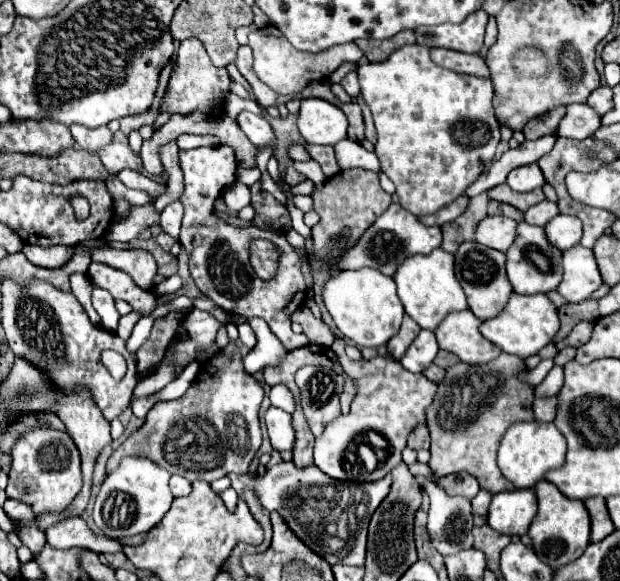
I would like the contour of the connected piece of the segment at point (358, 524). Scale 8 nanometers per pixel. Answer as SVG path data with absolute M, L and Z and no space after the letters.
M279 462L267 470L267 476L255 478L255 494L265 510L277 512L289 530L329 564L365 564L367 526L377 506L389 494L393 478L377 482L345 482L325 476L317 466L297 468L293 462Z

